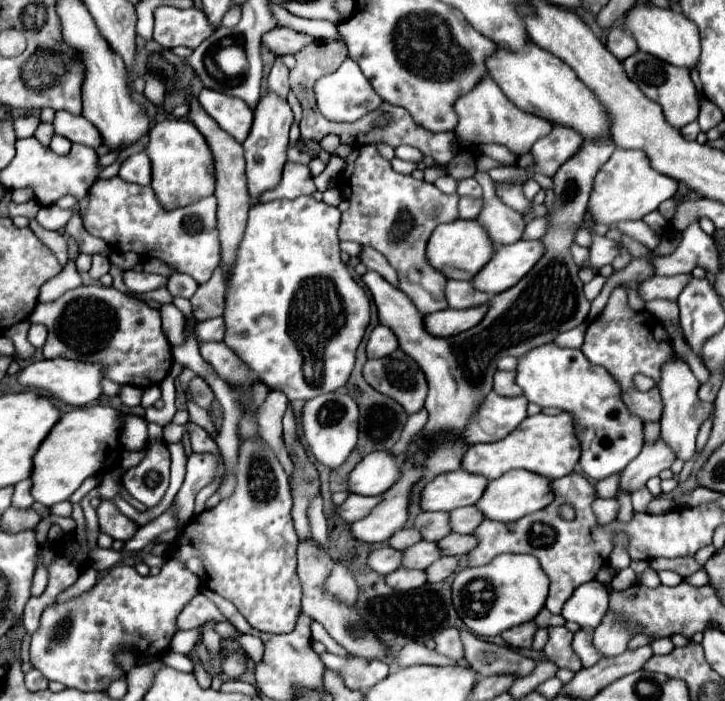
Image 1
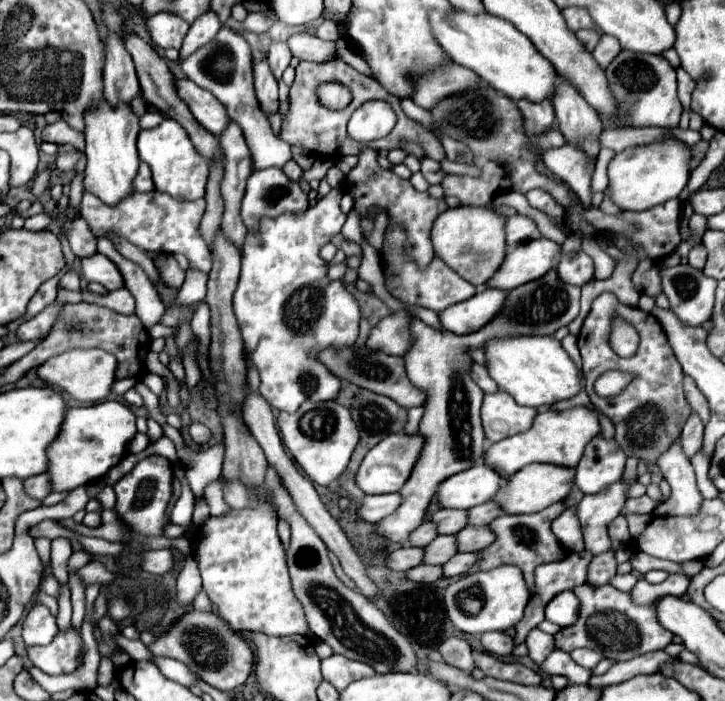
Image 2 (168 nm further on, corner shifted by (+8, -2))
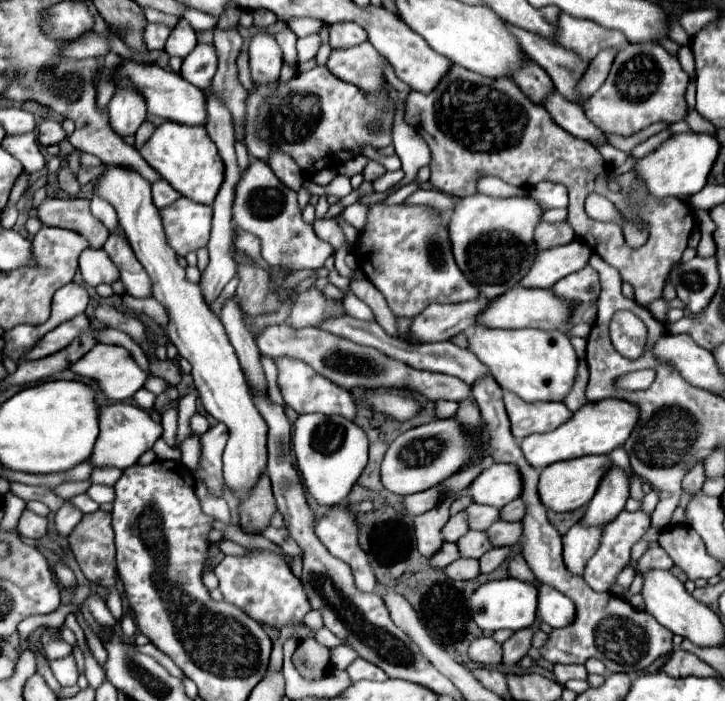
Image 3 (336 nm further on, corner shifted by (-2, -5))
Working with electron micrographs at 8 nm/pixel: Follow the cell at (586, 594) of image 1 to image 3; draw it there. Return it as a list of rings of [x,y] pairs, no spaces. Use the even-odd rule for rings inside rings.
[[[538,585],[538,615],[550,627],[566,627],[574,621],[574,603],[554,587]]]

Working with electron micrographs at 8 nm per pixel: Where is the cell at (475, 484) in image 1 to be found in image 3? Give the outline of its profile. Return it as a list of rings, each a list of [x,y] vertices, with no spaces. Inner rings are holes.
[[[494,463],[470,485],[474,503],[486,503],[502,509],[506,503],[522,495],[522,475],[516,465]]]

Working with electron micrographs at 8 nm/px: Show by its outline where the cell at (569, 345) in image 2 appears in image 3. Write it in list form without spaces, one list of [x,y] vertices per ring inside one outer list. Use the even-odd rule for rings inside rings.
[[[616,449],[610,453],[610,459],[620,465],[620,469],[624,469],[628,475],[632,475],[632,469],[630,469],[630,463],[628,463],[628,457],[626,457],[626,451],[624,449]]]

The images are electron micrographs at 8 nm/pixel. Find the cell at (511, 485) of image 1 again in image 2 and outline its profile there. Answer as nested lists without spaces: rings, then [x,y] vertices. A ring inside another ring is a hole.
[[[524,466],[524,470],[518,470],[500,486],[500,490],[494,494],[492,500],[506,514],[534,514],[548,508],[554,502],[564,500],[572,484],[574,484],[574,470],[564,470],[562,466]]]

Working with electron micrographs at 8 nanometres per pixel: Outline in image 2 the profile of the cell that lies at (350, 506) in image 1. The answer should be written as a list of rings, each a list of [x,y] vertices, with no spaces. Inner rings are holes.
[[[382,494],[382,496],[364,496],[364,500],[358,504],[358,518],[364,522],[378,522],[380,518],[386,518],[396,510],[400,504],[400,494]]]

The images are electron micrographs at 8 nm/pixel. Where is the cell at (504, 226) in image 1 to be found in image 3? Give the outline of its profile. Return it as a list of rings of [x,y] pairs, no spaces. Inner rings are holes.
[[[568,221],[542,223],[542,225],[538,225],[538,231],[536,231],[538,249],[552,249],[558,245],[566,245],[566,243],[574,241],[574,237],[576,237],[576,233]]]

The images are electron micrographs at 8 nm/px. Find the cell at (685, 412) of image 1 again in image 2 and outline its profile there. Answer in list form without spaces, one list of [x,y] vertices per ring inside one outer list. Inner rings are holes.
[[[680,438],[658,458],[658,466],[662,476],[670,482],[672,494],[670,498],[656,508],[658,516],[680,516],[680,514],[696,514],[702,502],[702,494],[696,488],[696,478],[688,456],[682,450]]]

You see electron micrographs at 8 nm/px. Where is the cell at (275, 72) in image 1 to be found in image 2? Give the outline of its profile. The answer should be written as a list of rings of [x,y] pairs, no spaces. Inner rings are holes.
[[[274,42],[270,46],[270,54],[268,54],[268,64],[270,70],[274,74],[276,80],[282,78],[282,72],[288,68],[292,54],[288,54],[288,46],[284,46],[284,42]]]

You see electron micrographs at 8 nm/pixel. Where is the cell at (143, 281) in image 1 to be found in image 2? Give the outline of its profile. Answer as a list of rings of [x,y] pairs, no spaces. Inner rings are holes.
[[[94,254],[90,258],[82,258],[80,260],[80,272],[82,272],[82,276],[88,282],[98,282],[108,292],[124,288],[124,278],[122,278],[118,266],[114,266],[110,262],[110,258],[106,258],[102,254]]]

